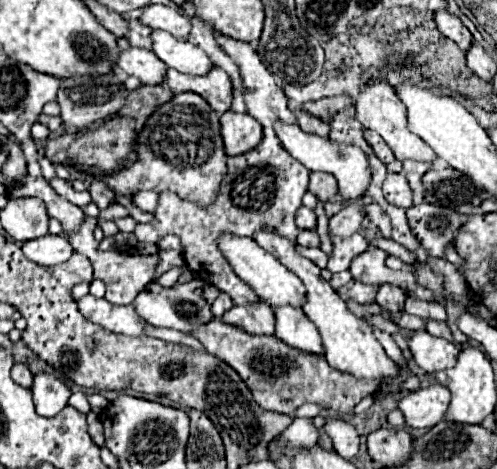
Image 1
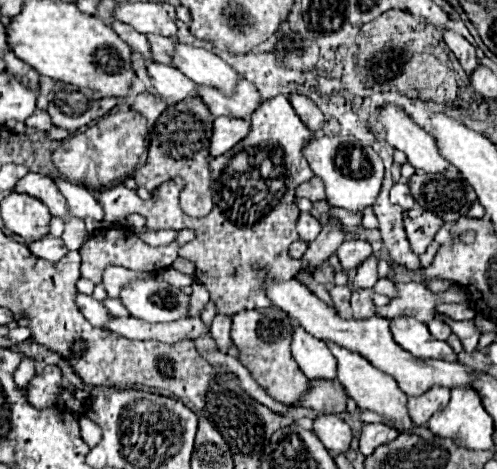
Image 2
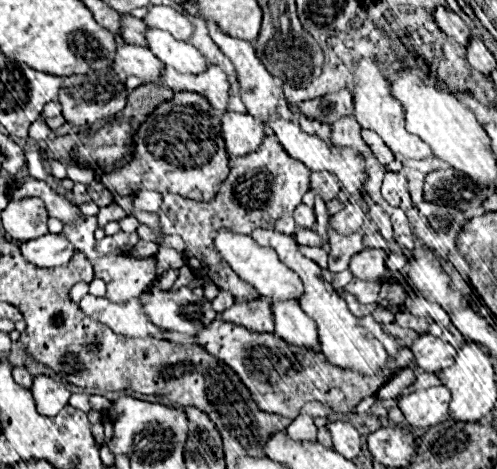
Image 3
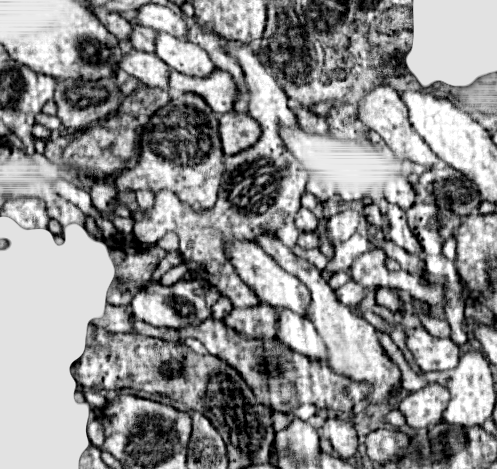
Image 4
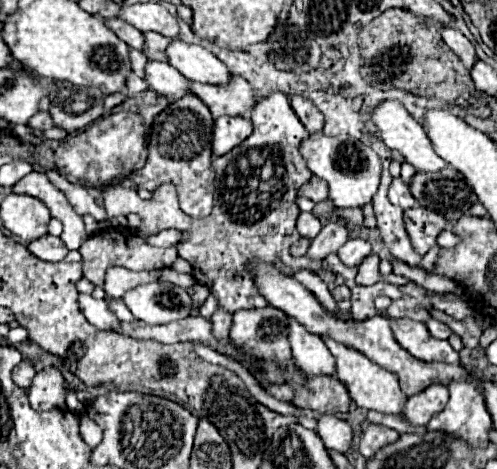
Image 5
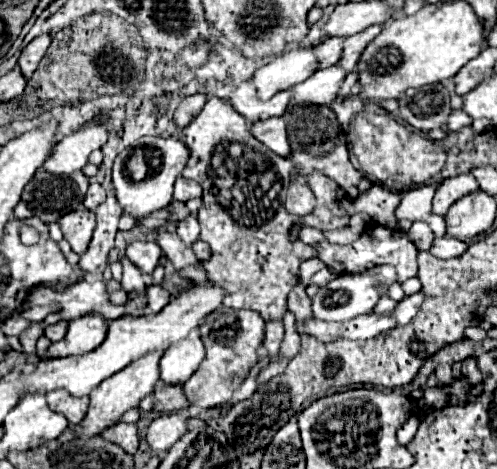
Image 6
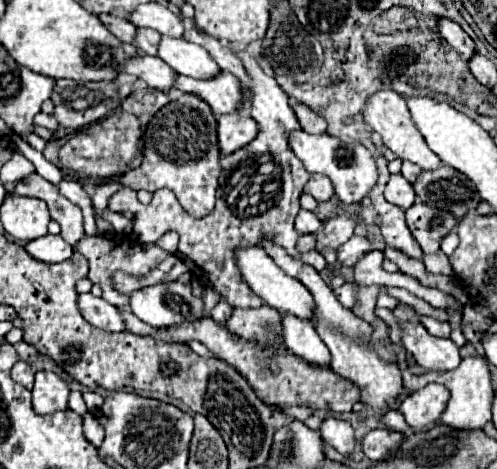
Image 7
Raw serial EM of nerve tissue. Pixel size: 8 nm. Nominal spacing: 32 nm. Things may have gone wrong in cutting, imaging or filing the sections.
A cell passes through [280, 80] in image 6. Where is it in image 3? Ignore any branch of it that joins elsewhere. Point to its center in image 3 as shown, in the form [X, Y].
[183, 57]

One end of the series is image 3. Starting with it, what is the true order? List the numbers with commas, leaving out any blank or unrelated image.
3, 1, 4, 7, 5, 2, 6

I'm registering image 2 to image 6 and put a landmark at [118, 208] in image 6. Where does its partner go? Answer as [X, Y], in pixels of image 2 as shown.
[378, 208]

